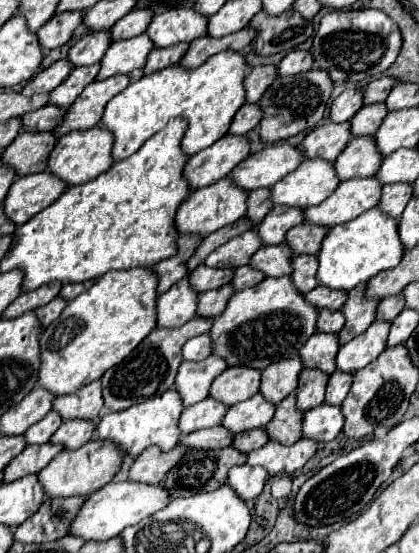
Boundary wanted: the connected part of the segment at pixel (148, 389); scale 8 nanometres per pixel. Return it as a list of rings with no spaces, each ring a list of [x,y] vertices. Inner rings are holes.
[[[195,316],[193,320],[183,324],[181,328],[173,328],[173,330],[155,328],[121,364],[117,364],[115,368],[107,370],[101,376],[105,408],[111,410],[111,412],[119,412],[119,410],[129,408],[133,404],[139,404],[139,402],[143,402],[143,400],[147,400],[151,396],[167,392],[167,388],[173,386],[177,368],[179,368],[179,364],[183,360],[181,358],[181,346],[189,338],[205,334],[209,328],[211,328],[211,320],[205,320],[205,318],[199,318],[199,316]]]

